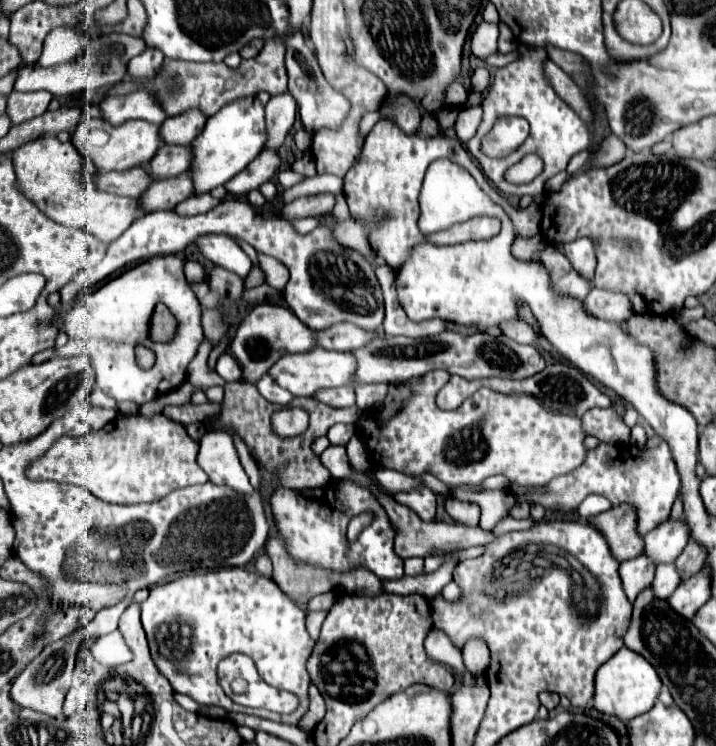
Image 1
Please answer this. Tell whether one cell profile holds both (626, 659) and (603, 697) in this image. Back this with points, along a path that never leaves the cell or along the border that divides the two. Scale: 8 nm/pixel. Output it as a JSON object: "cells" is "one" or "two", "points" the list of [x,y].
{"cells":"one","points":[[603,696]]}

